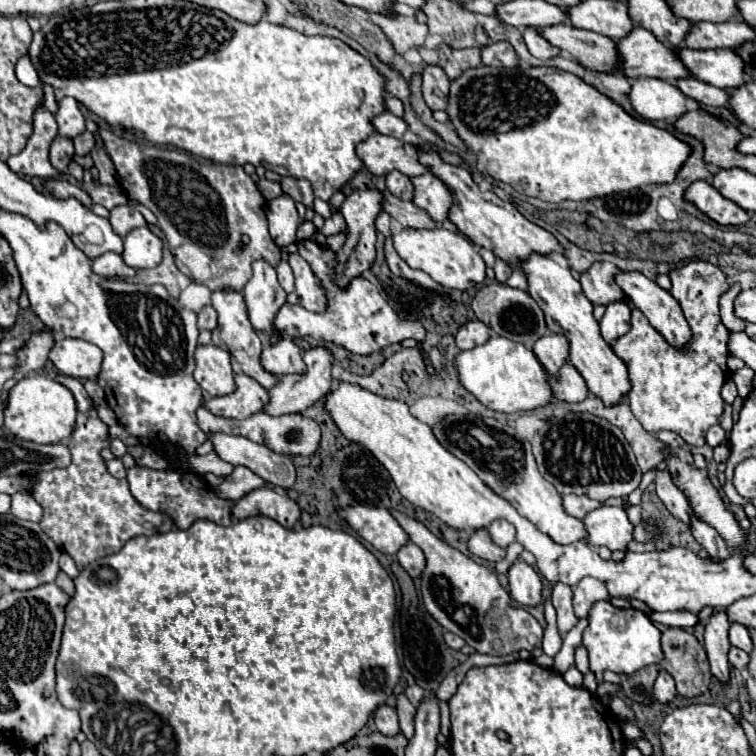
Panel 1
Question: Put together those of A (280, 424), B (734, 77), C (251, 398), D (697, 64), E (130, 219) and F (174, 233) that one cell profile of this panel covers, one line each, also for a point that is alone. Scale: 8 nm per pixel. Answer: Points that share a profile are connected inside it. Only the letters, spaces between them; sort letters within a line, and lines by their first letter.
A
B D
C
E
F

